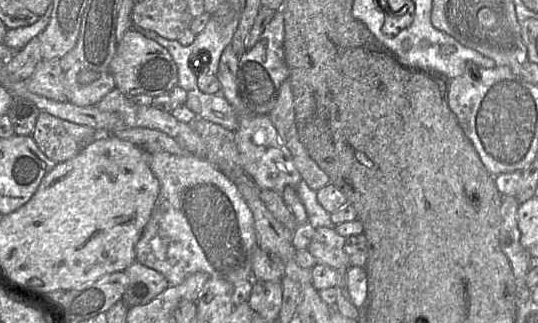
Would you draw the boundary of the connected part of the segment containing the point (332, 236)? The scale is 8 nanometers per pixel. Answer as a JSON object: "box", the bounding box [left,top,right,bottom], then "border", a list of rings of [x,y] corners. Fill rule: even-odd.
{"box":[307,227,350,271],"border":[[[319,227],[311,239],[307,250],[317,262],[324,263],[337,271],[345,271],[350,266],[344,250],[345,237],[332,227]]]}

